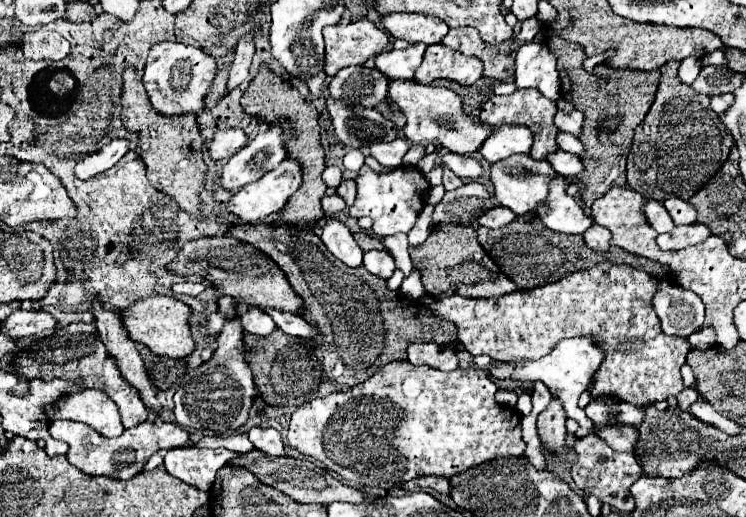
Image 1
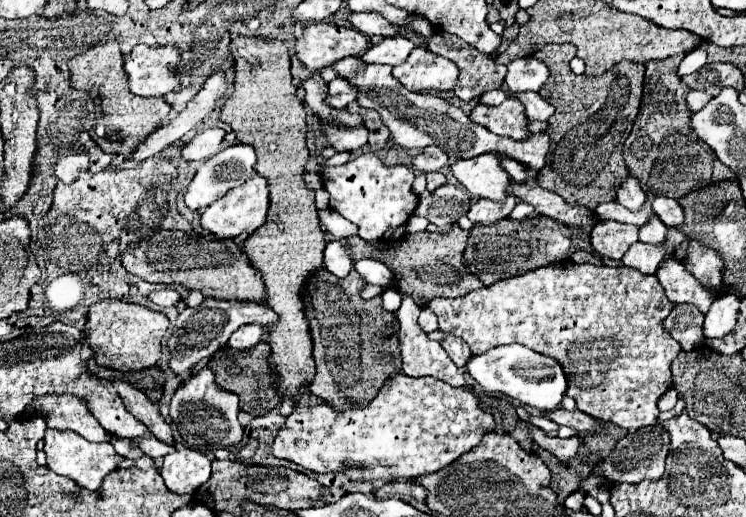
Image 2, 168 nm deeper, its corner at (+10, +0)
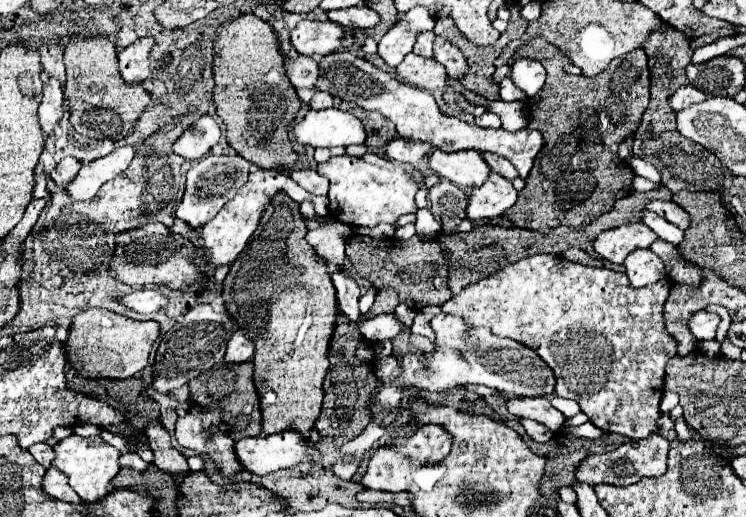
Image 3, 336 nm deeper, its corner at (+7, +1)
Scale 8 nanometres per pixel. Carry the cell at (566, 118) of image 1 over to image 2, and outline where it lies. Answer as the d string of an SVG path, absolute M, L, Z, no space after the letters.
M505 90L507 96L517 98L523 106L525 106L525 116L529 120L549 120L555 112L555 108L545 102L537 92L521 92L521 94L511 94L509 90Z

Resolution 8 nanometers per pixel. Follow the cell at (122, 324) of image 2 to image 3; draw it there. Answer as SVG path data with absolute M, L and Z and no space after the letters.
M88 309L74 317L70 337L66 341L66 357L80 377L126 379L148 365L150 349L158 337L160 325L156 321L128 319L110 309Z

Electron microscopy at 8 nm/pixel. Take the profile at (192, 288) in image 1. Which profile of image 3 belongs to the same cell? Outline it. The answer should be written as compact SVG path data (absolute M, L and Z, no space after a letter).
M140 289L126 295L122 301L138 313L152 313L168 305L168 297L162 295L158 289Z

